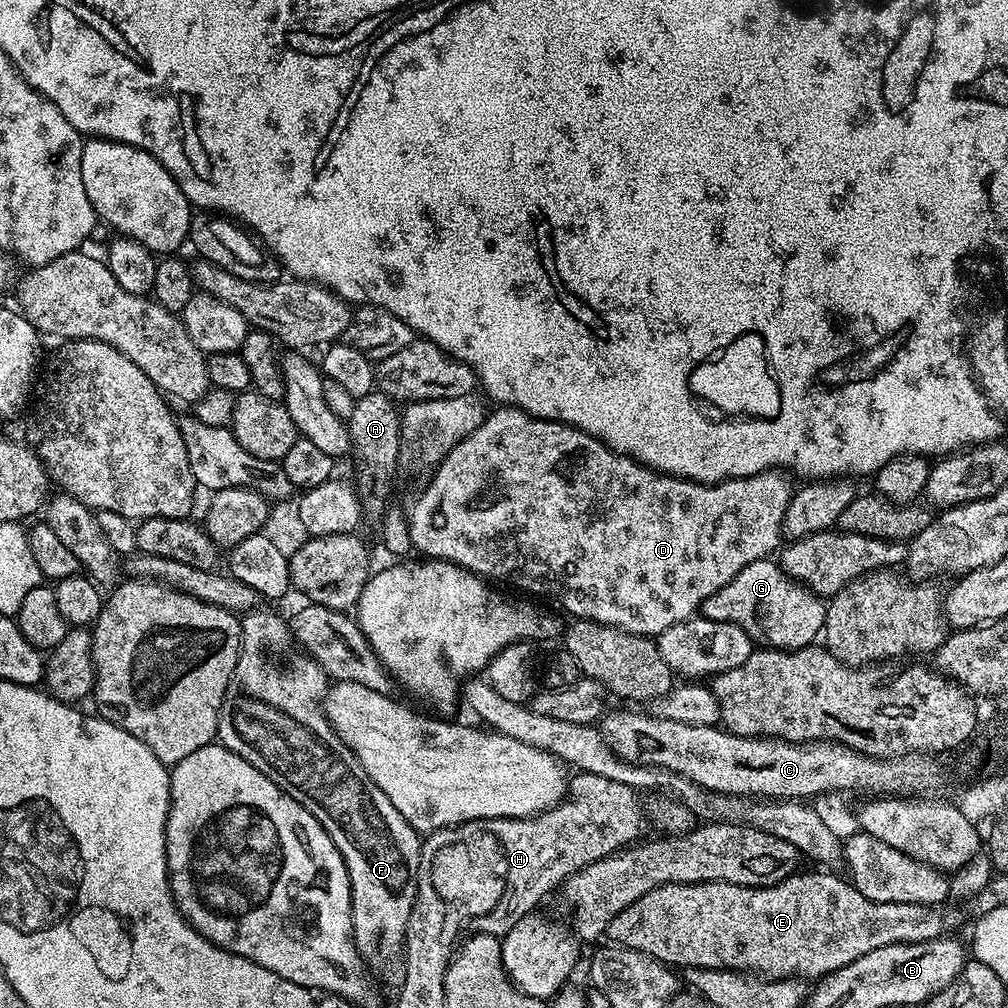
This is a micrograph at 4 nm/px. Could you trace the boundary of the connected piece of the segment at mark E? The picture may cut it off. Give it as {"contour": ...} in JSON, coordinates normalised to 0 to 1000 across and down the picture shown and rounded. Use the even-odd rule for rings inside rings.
{"contour":[[[821,863],[806,864],[810,865],[804,866],[803,869],[787,867],[781,873],[763,881],[741,881],[735,877],[725,877],[715,873],[696,875],[695,877],[662,877],[661,879],[653,879],[649,883],[645,883],[645,887],[637,887],[637,891],[633,891],[633,895],[621,899],[617,903],[617,907],[610,909],[605,915],[601,929],[602,932],[607,932],[604,934],[608,938],[616,940],[628,940],[637,946],[648,948],[650,952],[655,952],[658,956],[670,958],[675,962],[680,960],[724,960],[728,964],[741,964],[755,970],[803,970],[802,968],[813,970],[823,967],[824,964],[831,962],[835,958],[843,958],[843,954],[855,950],[855,946],[863,946],[863,942],[871,942],[875,938],[910,937],[920,933],[929,933],[933,929],[938,928],[941,923],[944,923],[940,921],[948,921],[956,913],[955,907],[948,901],[940,901],[941,898],[939,896],[867,895],[856,889],[840,872],[832,873],[831,870],[824,869],[821,866],[824,864]]]}

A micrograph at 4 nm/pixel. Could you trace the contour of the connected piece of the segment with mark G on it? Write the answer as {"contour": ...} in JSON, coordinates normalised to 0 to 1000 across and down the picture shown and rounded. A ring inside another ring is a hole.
{"contour":[[[769,555],[744,558],[723,579],[700,593],[696,610],[708,617],[728,617],[744,629],[747,640],[787,647],[811,638],[817,625],[820,598],[797,579],[790,578]]]}

